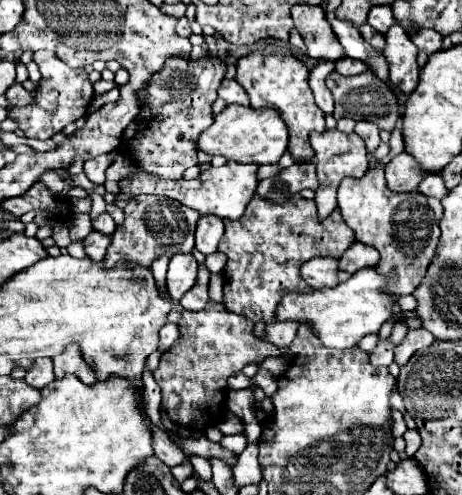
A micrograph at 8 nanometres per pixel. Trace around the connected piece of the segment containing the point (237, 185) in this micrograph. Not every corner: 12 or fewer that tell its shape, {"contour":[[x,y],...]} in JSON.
{"contour":[[229,161],[191,181],[131,173],[121,193],[175,199],[201,215],[239,219],[257,167]]}

